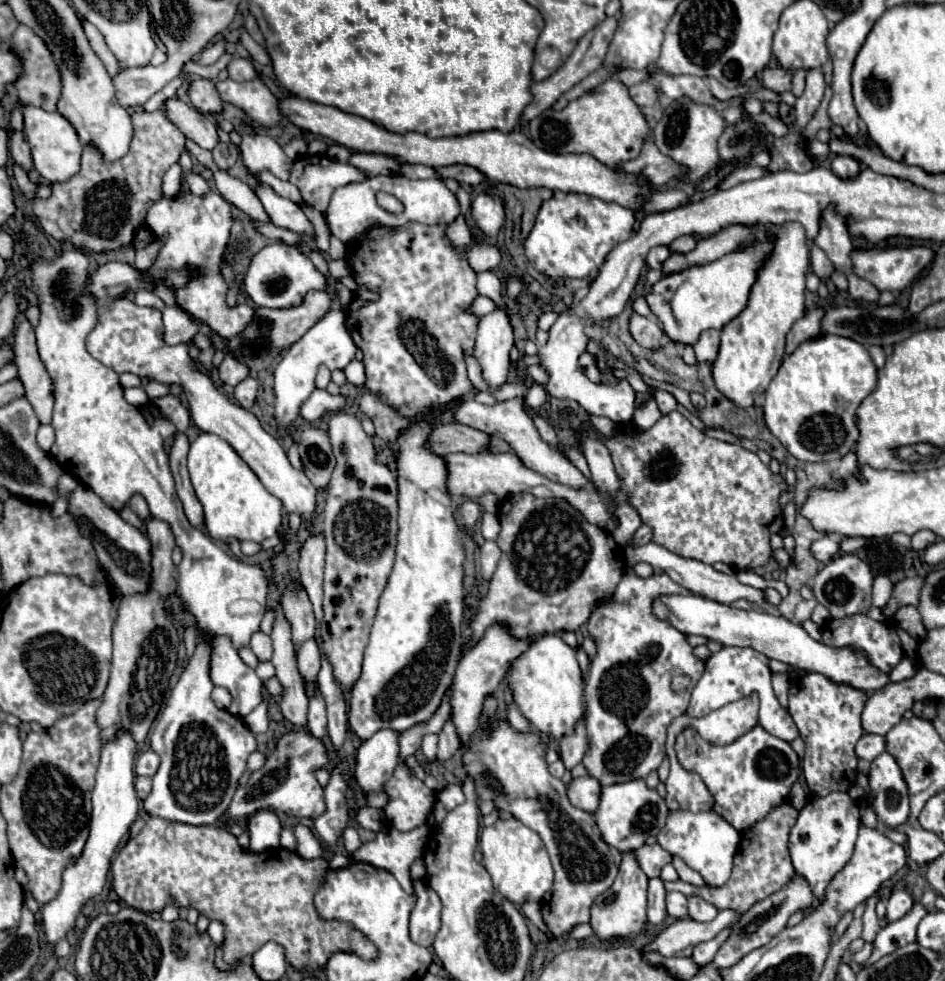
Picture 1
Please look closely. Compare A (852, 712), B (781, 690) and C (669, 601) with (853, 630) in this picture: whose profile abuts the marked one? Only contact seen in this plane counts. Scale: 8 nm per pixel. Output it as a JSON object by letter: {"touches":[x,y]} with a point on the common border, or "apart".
{"A":"apart","B":"apart","C":{"touches":[858,653]}}

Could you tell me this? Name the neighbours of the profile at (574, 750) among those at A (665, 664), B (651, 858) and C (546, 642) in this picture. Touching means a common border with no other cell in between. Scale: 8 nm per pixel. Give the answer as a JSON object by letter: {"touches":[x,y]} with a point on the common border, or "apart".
{"A":{"touches":[586,739]},"B":"apart","C":{"touches":[573,729]}}

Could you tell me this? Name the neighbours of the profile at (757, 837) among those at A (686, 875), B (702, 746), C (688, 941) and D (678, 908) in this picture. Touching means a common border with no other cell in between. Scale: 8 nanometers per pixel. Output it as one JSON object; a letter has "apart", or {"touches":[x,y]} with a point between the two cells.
{"A":{"touches":[690,883]},"B":{"touches":[764,818]},"C":{"touches":[730,909]},"D":{"touches":[677,891]}}

